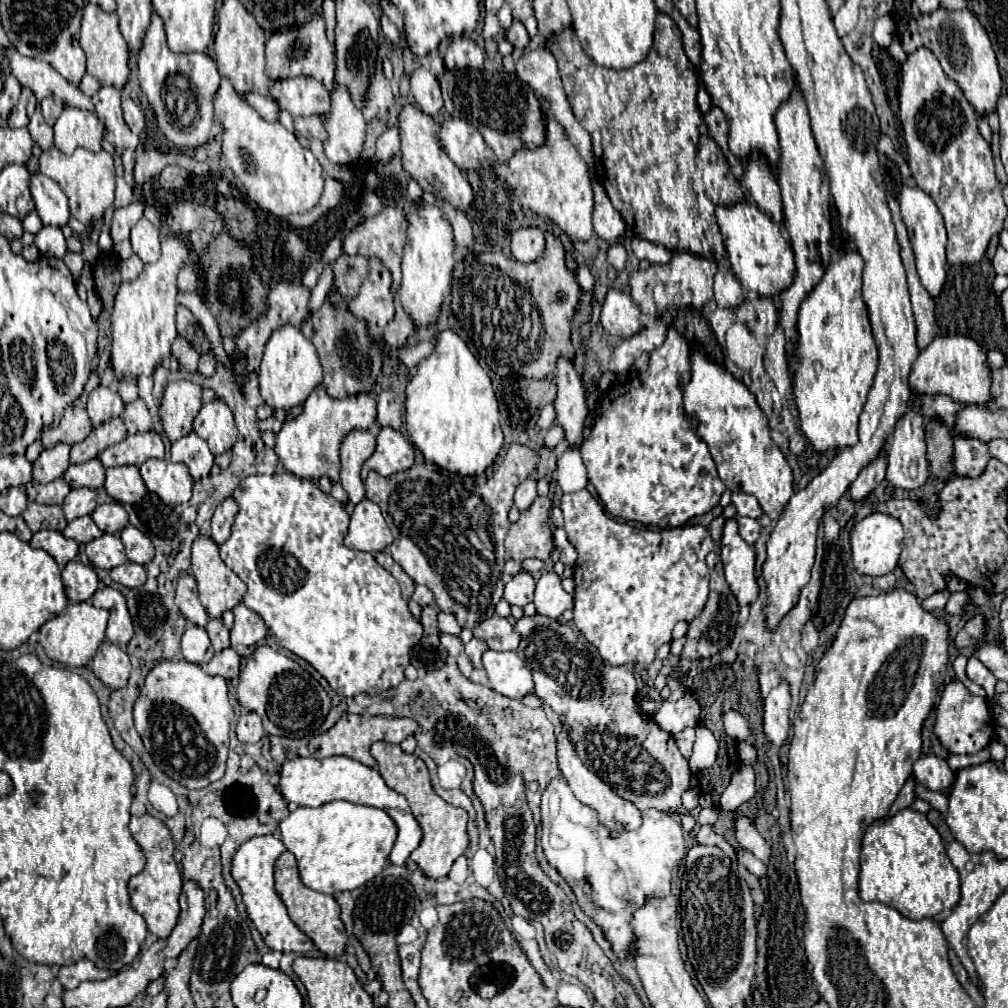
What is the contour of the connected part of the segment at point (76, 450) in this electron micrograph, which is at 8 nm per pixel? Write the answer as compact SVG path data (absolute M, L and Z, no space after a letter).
M112 418L102 426L94 428L86 440L72 446L70 464L84 464L92 458L98 458L100 452L104 452L112 444L122 442L124 438L126 438L126 430L122 418Z

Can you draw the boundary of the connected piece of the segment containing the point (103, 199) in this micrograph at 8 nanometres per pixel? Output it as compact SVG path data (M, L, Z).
M50 148L40 156L40 172L60 184L60 188L68 196L70 214L82 224L90 224L92 218L102 218L106 208L114 204L116 170L114 170L112 154L108 154L106 150L92 152L78 148L72 156L66 156L58 148Z

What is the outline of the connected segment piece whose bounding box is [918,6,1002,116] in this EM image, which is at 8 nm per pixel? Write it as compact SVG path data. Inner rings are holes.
M942 6L936 12L932 12L928 18L930 18L930 26L918 26L924 46L930 48L934 56L940 60L944 74L962 88L966 100L972 104L978 116L986 116L994 112L996 102L1002 94L1002 78L998 72L996 54L978 18L970 10L950 12Z

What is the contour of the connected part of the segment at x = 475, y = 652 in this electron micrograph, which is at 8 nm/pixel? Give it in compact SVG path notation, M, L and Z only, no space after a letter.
M472 638L472 640L466 644L466 656L470 658L470 662L472 662L474 668L482 668L480 658L482 658L482 652L484 652L484 650L488 650L488 646L484 646L484 642L480 642L478 638Z

